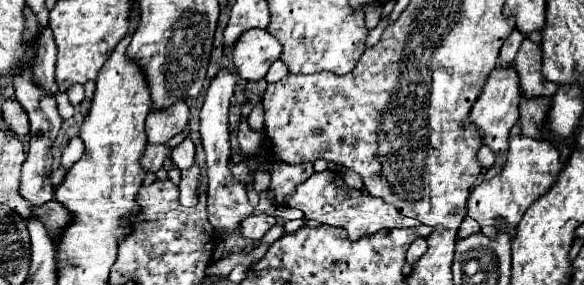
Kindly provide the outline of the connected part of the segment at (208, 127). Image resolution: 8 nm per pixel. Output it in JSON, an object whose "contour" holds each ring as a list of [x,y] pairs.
{"contour":[[[219,71],[219,75],[213,79],[205,105],[201,109],[201,139],[203,149],[207,155],[207,175],[209,175],[209,195],[207,195],[207,217],[213,229],[219,235],[233,233],[239,229],[241,221],[247,219],[253,213],[253,207],[247,201],[247,191],[241,181],[237,181],[229,169],[231,161],[231,145],[229,145],[229,99],[235,89],[235,75],[229,71]]]}

